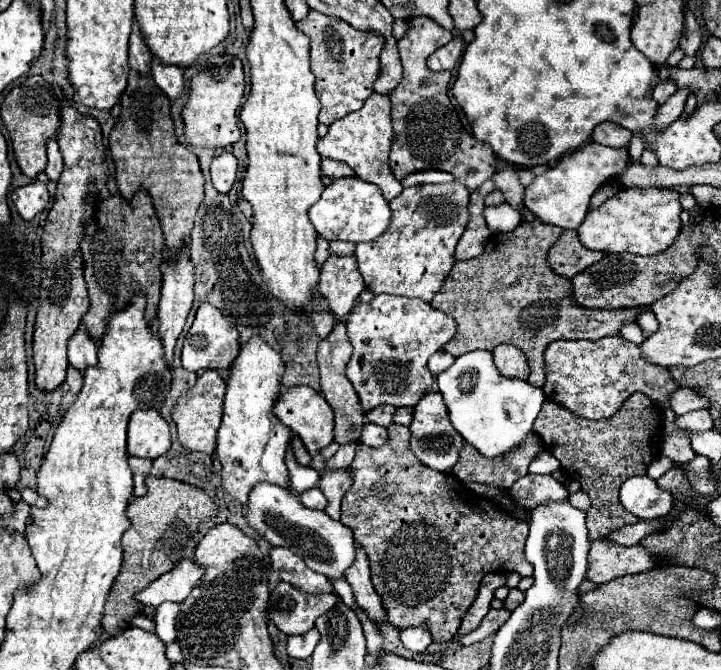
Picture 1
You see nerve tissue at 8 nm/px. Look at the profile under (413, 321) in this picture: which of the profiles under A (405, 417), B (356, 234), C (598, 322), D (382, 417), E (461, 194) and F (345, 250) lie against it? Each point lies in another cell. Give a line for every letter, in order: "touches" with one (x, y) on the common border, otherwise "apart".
A: touches (405, 406)
B: apart
C: touches (449, 317)
D: touches (380, 406)
E: touches (403, 296)
F: apart

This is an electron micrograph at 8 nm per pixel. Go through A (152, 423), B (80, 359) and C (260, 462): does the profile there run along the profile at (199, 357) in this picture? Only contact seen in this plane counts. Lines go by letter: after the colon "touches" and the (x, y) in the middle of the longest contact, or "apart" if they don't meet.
A: apart
B: apart
C: touches (235, 356)

